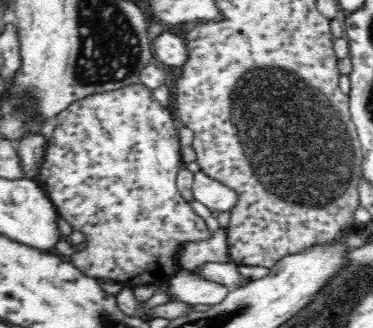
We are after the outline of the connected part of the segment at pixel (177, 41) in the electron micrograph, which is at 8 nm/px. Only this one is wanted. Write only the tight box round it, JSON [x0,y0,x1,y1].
[150,30,187,66]

